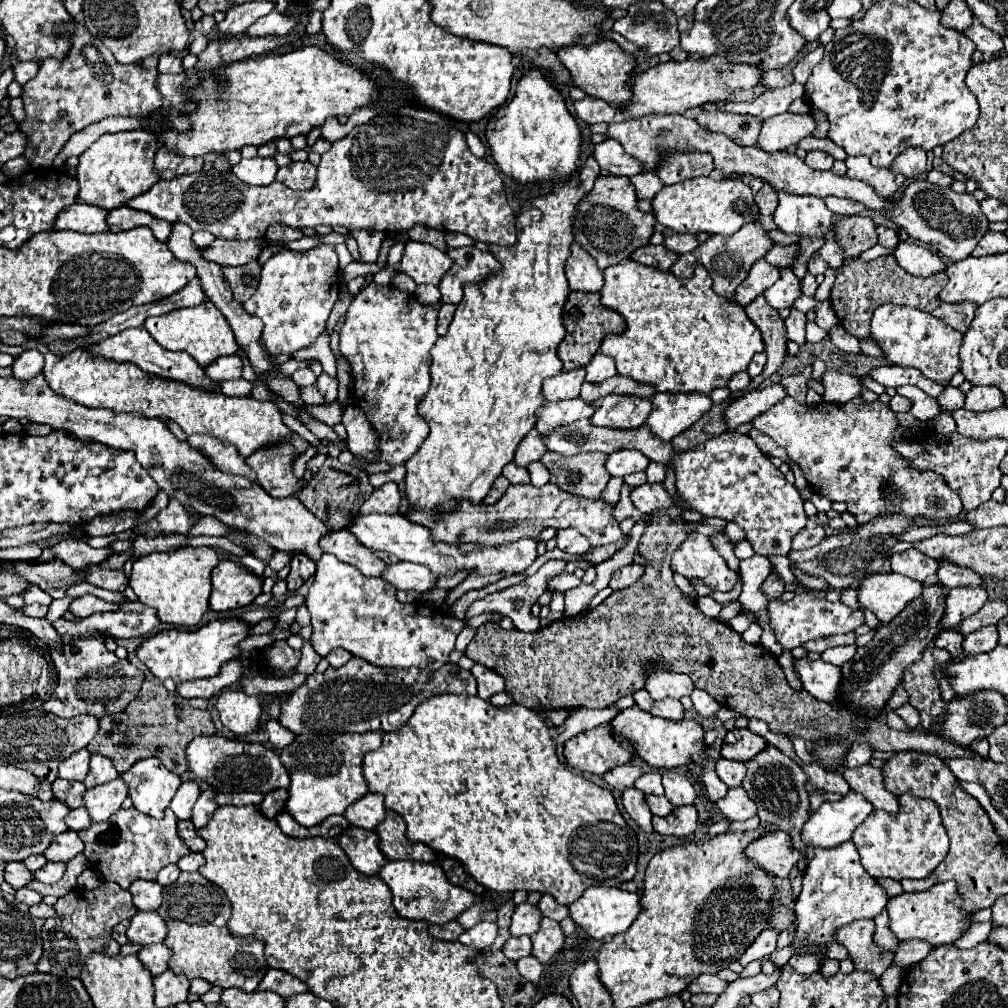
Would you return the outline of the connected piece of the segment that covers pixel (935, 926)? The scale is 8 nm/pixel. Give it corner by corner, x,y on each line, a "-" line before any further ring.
939,882
933,888
925,892
915,894
901,894
897,898
891,898
887,904
889,910
889,928
899,940
911,940
919,938
933,946
941,944
953,944
963,936
963,932
971,926
973,912
967,912
955,904
959,898
955,882

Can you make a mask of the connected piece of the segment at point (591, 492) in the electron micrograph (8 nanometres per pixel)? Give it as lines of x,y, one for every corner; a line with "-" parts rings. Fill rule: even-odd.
545,452
541,462
551,472
551,482
571,492
573,496
583,496
597,500
601,498
611,474
605,470
607,454
587,452
575,456
563,456
555,452

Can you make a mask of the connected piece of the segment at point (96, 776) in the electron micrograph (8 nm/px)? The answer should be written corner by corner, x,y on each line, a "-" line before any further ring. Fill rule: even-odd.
93,754
91,756
91,770
85,778
85,786
87,788
93,788
93,786
99,786
99,784
105,784
109,780
115,780
119,776
119,772
115,770
113,762
101,754

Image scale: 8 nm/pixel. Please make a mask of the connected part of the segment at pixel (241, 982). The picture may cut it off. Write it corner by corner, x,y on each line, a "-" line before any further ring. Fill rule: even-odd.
181,872
177,884
163,888
163,906
157,912
169,928
163,944
175,952
169,960
169,968
175,974
185,974
191,980
203,978
221,988
239,988
243,992
257,990
259,980
263,980
269,970
263,956
263,944
253,936
233,938
227,930
231,902
227,900
223,888
209,882
199,872

